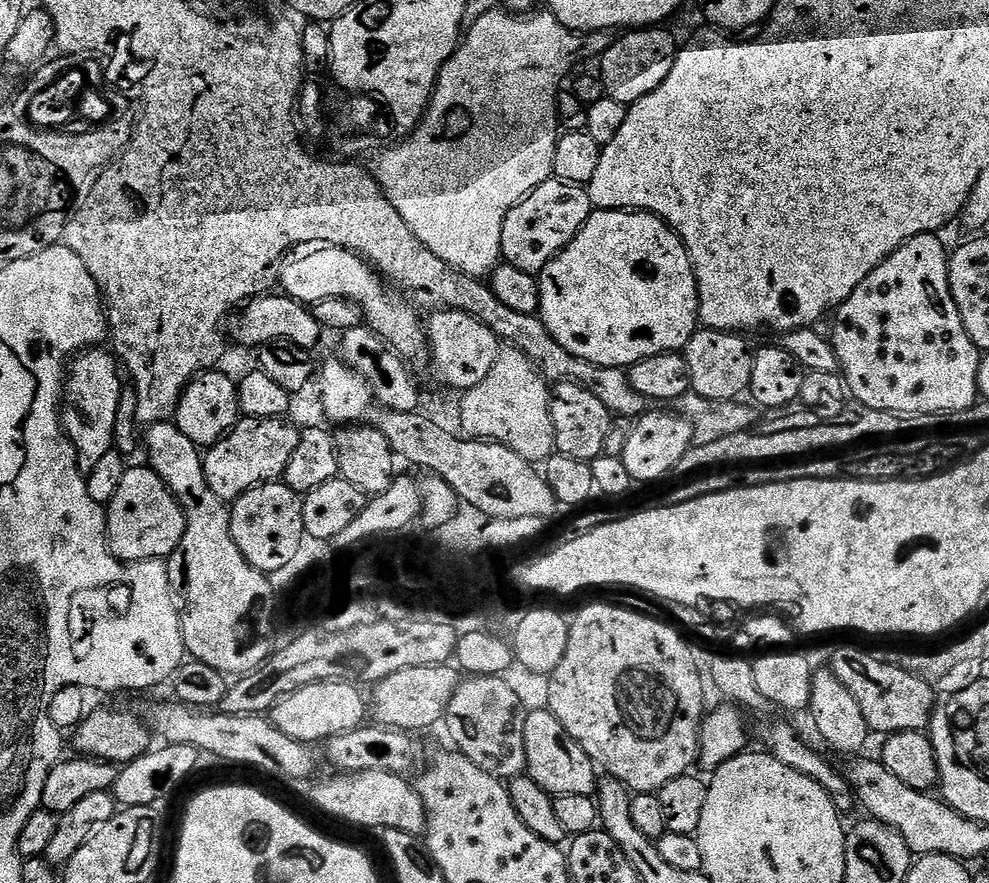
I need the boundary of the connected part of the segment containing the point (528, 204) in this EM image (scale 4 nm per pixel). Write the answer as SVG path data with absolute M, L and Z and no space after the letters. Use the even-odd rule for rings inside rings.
M555 178L542 182L542 186L516 201L512 209L505 212L498 252L504 255L503 259L510 266L538 274L569 244L574 234L582 230L586 218L590 218L593 211L594 205L587 187Z

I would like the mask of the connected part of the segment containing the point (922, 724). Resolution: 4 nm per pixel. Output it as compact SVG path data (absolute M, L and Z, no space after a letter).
M840 648L832 656L830 671L854 694L854 702L858 702L858 710L862 710L862 718L866 718L873 733L923 732L931 725L932 711L938 703L938 696L932 693L933 685L914 674L906 674L906 670L898 670L898 666L882 662L879 655L871 656L860 648Z

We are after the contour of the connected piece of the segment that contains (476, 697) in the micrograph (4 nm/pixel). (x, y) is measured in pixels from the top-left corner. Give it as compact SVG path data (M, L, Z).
M474 676L456 688L446 713L446 725L455 747L470 762L482 766L486 774L501 782L523 776L526 772L526 707L520 696L507 684L504 676Z

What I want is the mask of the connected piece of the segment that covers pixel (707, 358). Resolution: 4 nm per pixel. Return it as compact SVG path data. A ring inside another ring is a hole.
M704 328L692 335L690 342L682 350L682 354L686 358L686 366L690 366L690 382L695 395L711 400L736 400L743 397L740 395L748 392L754 348L753 345L748 345L744 339L743 335L734 332L715 332L713 328Z

